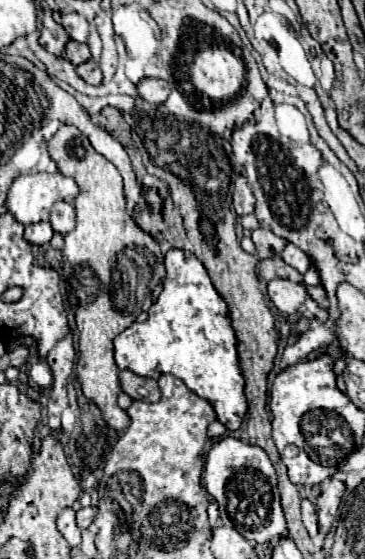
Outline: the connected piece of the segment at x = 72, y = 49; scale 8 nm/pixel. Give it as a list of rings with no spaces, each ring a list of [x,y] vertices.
[[[68,40],[66,56],[70,58],[70,62],[74,62],[74,66],[78,66],[82,62],[88,62],[92,58],[90,50],[88,50],[88,44],[80,44],[80,42],[74,42],[74,40]]]

